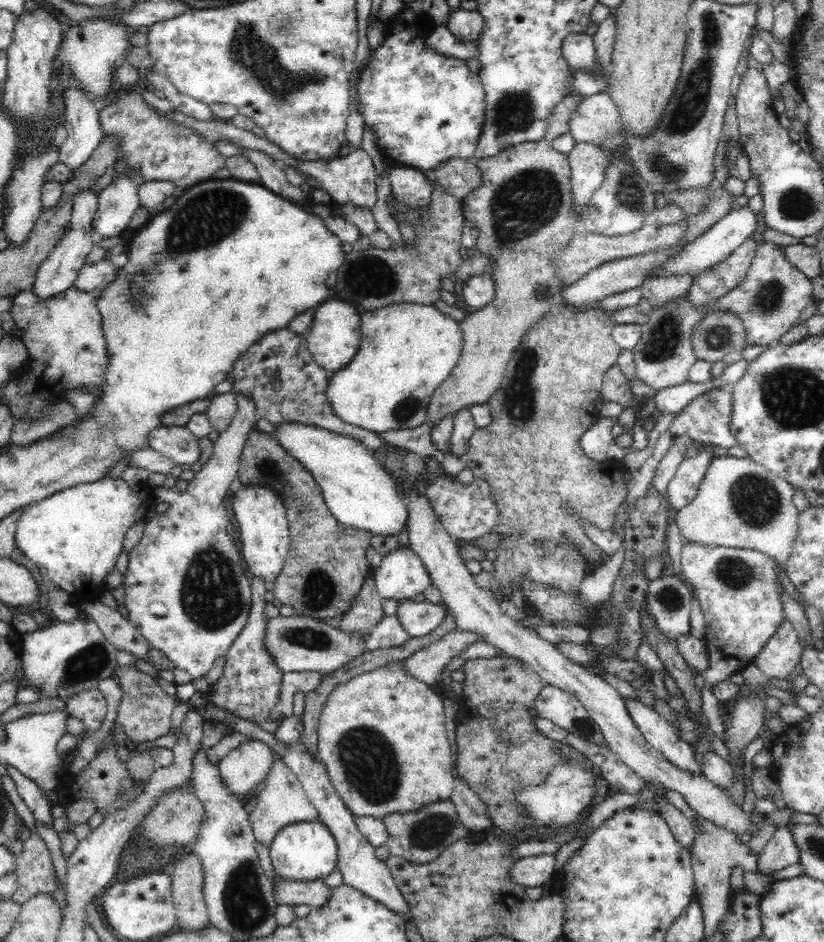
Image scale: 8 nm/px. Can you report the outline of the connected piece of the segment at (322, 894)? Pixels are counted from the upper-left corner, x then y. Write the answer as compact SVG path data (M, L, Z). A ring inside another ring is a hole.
M272 874L272 890L276 904L290 904L290 906L310 906L320 908L330 898L330 888L324 884L324 880L286 880Z

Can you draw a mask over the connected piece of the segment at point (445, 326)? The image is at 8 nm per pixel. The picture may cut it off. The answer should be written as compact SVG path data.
M392 304L366 312L360 328L360 350L344 370L328 376L326 398L342 422L368 432L418 428L426 424L430 398L450 376L460 350L458 322L434 306Z

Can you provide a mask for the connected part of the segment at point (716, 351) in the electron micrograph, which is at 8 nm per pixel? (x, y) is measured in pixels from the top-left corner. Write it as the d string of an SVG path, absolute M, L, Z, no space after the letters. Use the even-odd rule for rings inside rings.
M724 310L710 312L692 332L692 348L698 360L722 362L734 350L744 350L746 328L744 322Z

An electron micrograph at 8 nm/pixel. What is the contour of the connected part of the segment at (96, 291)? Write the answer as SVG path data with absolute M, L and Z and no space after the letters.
M102 260L96 266L84 264L80 274L78 274L78 280L74 282L74 286L78 290L84 290L84 292L92 294L94 298L98 298L104 292L104 288L108 288L108 284L116 278L116 274L118 274L116 266L108 260Z

